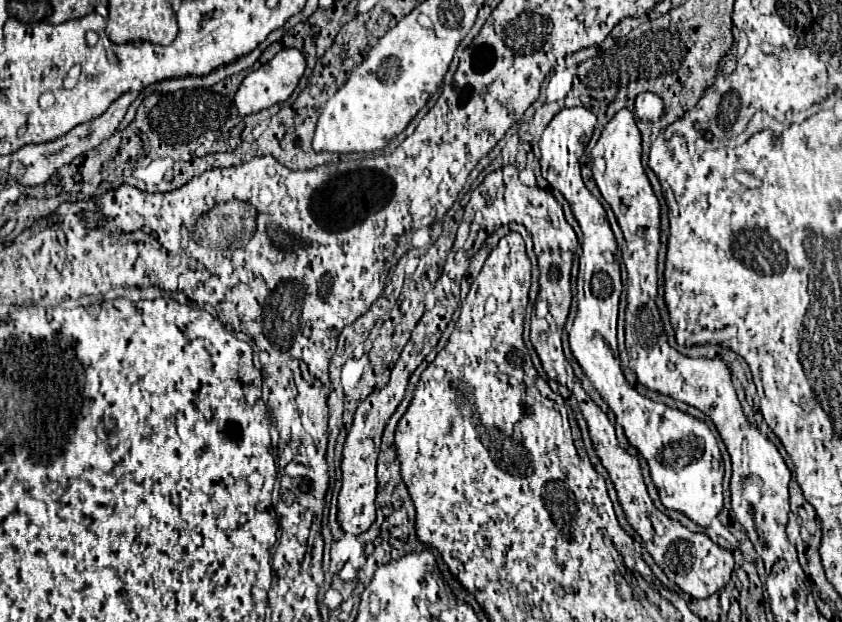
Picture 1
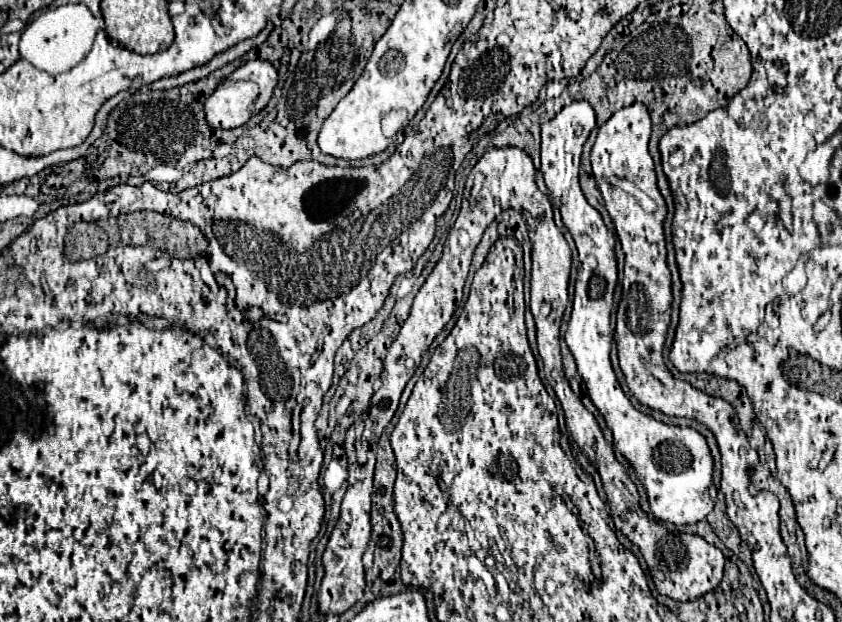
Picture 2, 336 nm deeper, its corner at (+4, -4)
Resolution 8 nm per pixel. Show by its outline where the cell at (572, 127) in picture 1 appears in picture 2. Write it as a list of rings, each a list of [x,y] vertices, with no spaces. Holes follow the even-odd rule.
[[[586,100],[564,106],[548,124],[542,126],[542,174],[554,202],[560,208],[562,222],[572,234],[581,268],[576,278],[574,310],[568,322],[564,340],[574,354],[578,372],[586,384],[588,396],[604,416],[608,428],[614,434],[614,444],[622,456],[634,468],[638,480],[648,492],[650,510],[658,520],[680,524],[696,524],[704,520],[716,502],[716,488],[712,484],[712,466],[708,444],[694,428],[668,426],[652,416],[642,414],[624,396],[616,374],[610,364],[610,348],[613,335],[610,328],[610,312],[614,304],[614,291],[618,283],[618,268],[615,254],[616,238],[608,232],[602,216],[592,208],[579,183],[579,168],[582,146],[596,126],[596,114]]]

